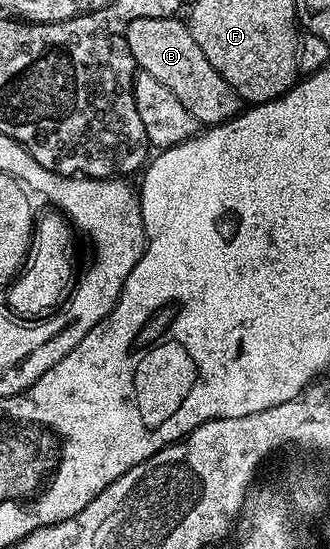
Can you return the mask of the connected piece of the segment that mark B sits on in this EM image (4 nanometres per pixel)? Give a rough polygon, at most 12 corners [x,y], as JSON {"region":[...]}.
{"region":[[184,18],[125,30],[138,68],[198,124],[241,114],[241,95],[195,45]]}

